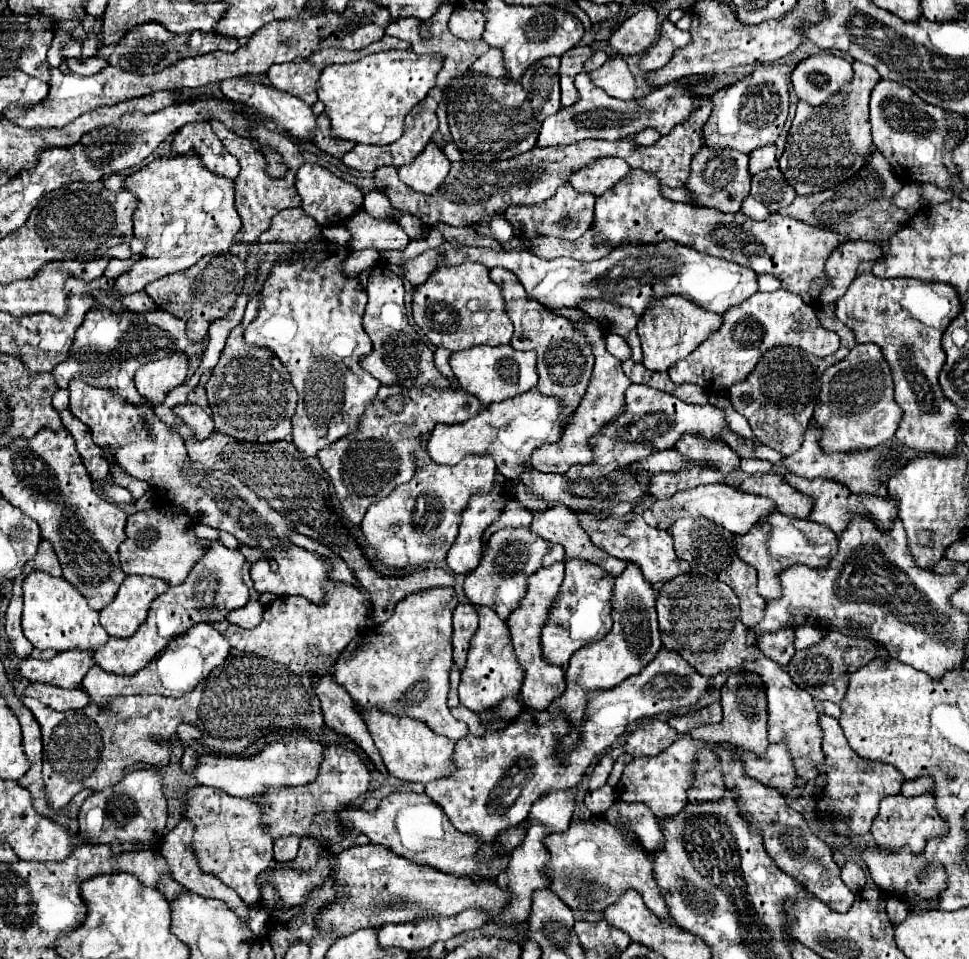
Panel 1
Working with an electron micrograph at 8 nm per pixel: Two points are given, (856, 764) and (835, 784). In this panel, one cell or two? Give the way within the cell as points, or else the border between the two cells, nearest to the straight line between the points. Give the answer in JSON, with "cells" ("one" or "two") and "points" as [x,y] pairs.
{"cells":"one","points":[[845,776]]}

